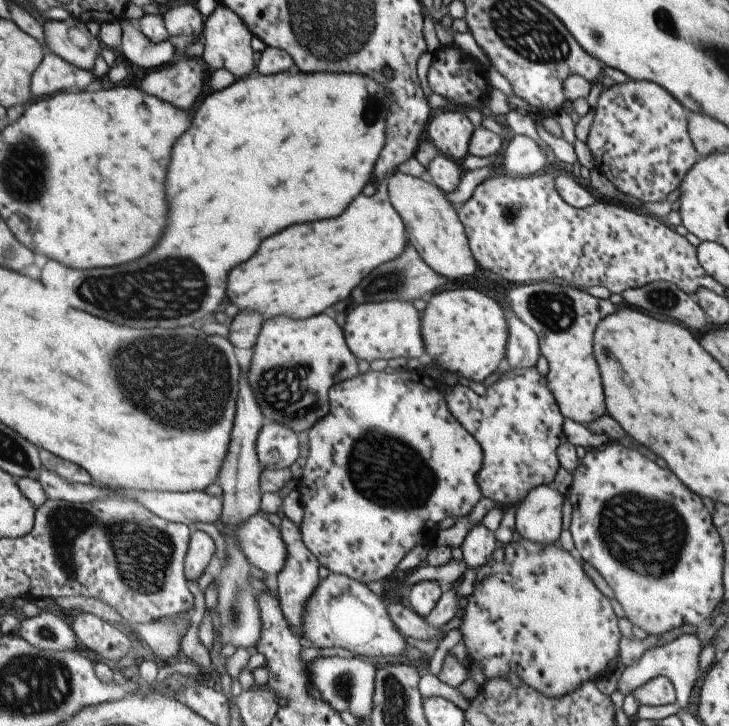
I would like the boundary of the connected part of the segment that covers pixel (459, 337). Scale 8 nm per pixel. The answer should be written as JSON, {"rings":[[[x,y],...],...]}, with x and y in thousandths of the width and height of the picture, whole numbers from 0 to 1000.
{"rings":[[[646,397],[599,402],[583,415],[583,424],[575,437],[582,493],[608,511],[658,528],[691,493],[695,453],[684,420]]]}

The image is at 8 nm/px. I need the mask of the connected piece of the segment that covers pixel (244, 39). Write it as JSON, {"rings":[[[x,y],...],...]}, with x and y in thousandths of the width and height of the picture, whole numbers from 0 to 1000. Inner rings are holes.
{"rings":[[[298,4],[277,36],[274,55],[278,59],[278,72],[276,72],[274,80],[283,88],[287,99],[310,94],[322,109],[333,107],[347,101],[351,91],[351,85],[347,84],[347,70],[342,62],[344,51],[346,47],[333,29],[322,22],[317,12]]]}

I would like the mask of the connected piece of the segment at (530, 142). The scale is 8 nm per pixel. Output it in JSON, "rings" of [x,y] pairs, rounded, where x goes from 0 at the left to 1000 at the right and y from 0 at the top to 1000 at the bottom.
{"rings":[[[706,186],[690,207],[684,231],[693,234],[693,241],[700,244],[730,241],[742,231],[748,231],[748,226],[756,223],[759,216],[753,205],[749,216],[738,198],[745,196],[738,191],[735,197],[734,191]]]}

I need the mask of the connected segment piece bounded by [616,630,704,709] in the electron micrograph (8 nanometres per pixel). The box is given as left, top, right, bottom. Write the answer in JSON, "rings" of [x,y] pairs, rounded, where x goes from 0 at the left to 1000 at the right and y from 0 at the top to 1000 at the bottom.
{"rings":[[[938,868],[930,871],[930,877],[922,883],[912,884],[907,891],[888,894],[874,915],[857,919],[855,926],[852,926],[845,942],[845,953],[857,959],[875,945],[879,945],[883,939],[888,939],[892,934],[907,930],[916,934],[918,939],[923,944],[929,972],[933,977],[942,977],[945,956],[951,950],[951,942],[959,934],[960,920],[957,916],[957,904],[964,887],[963,877],[955,875],[951,868]]]}

